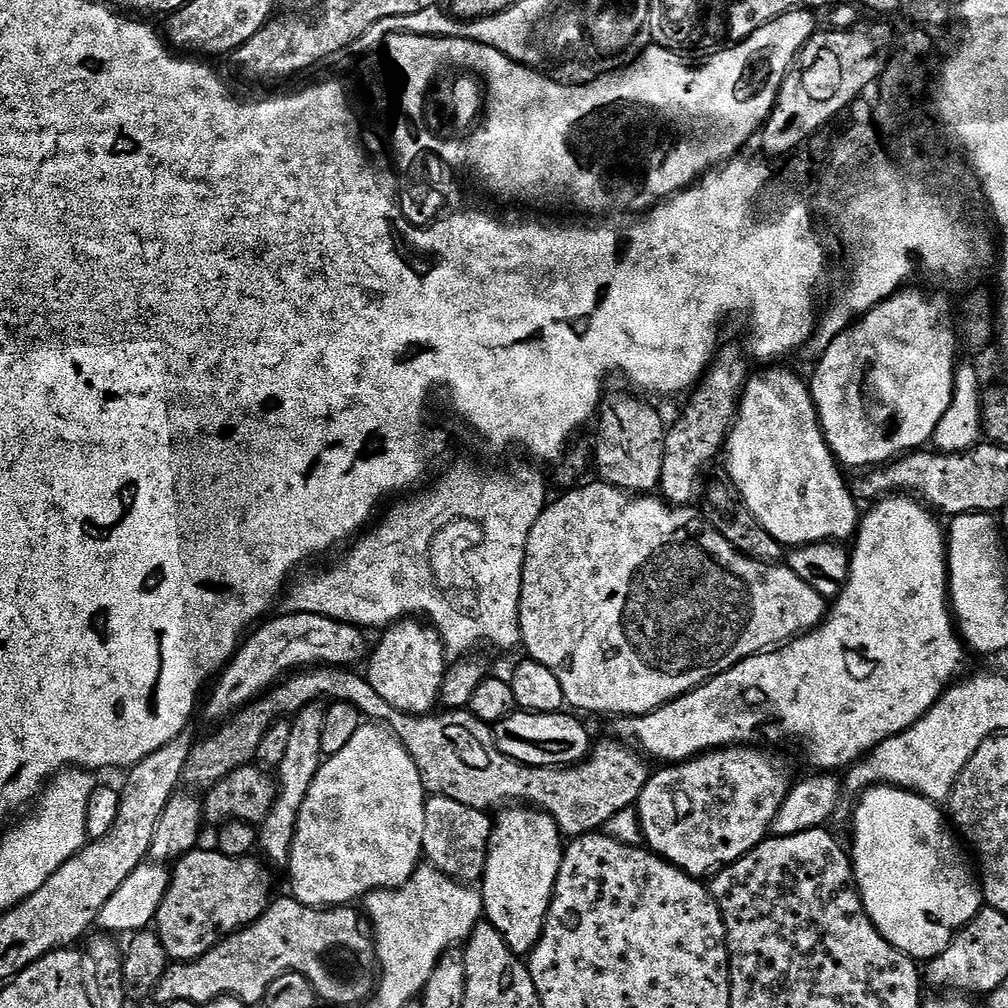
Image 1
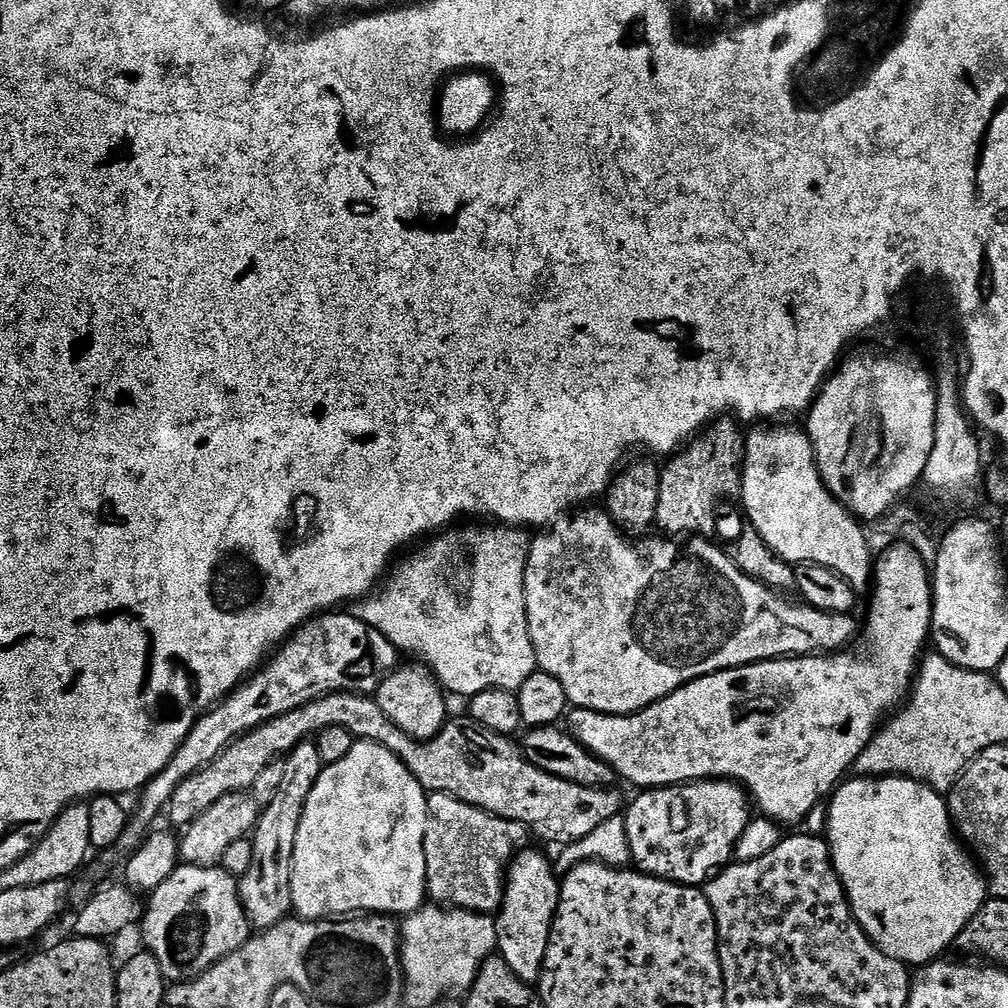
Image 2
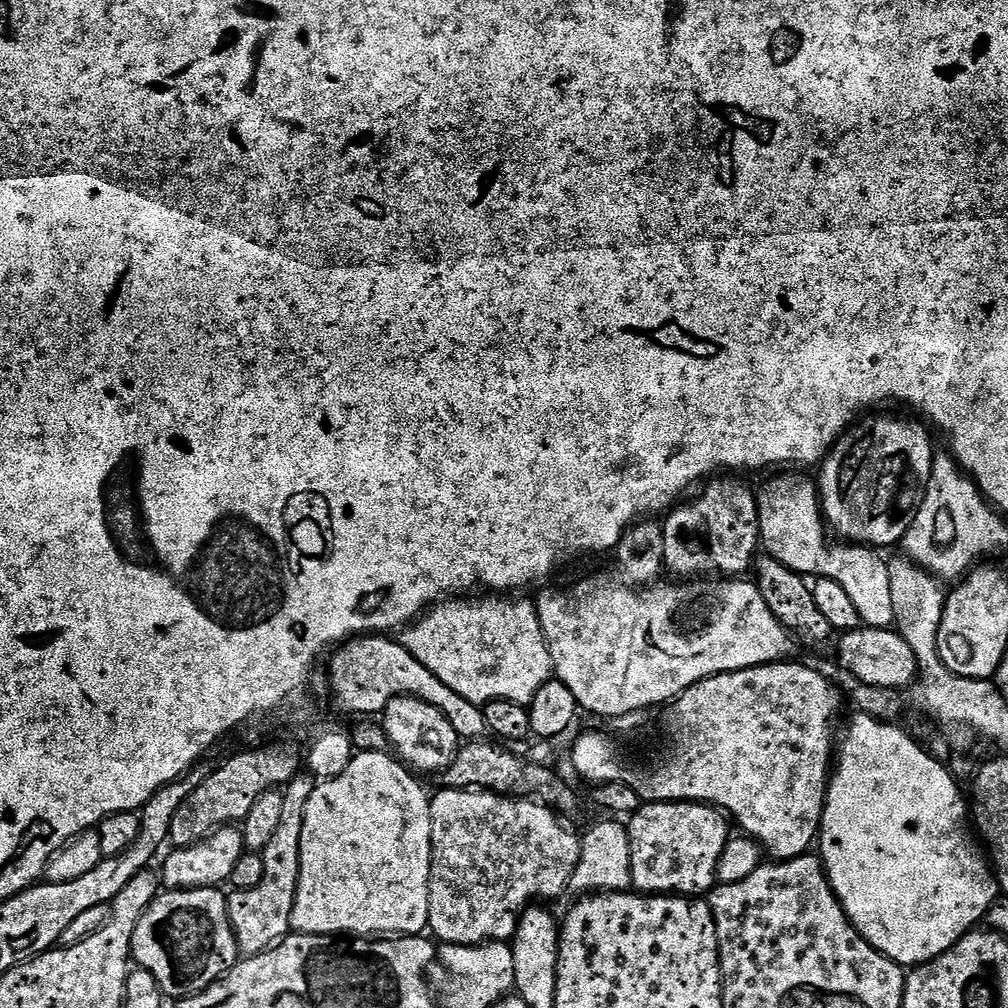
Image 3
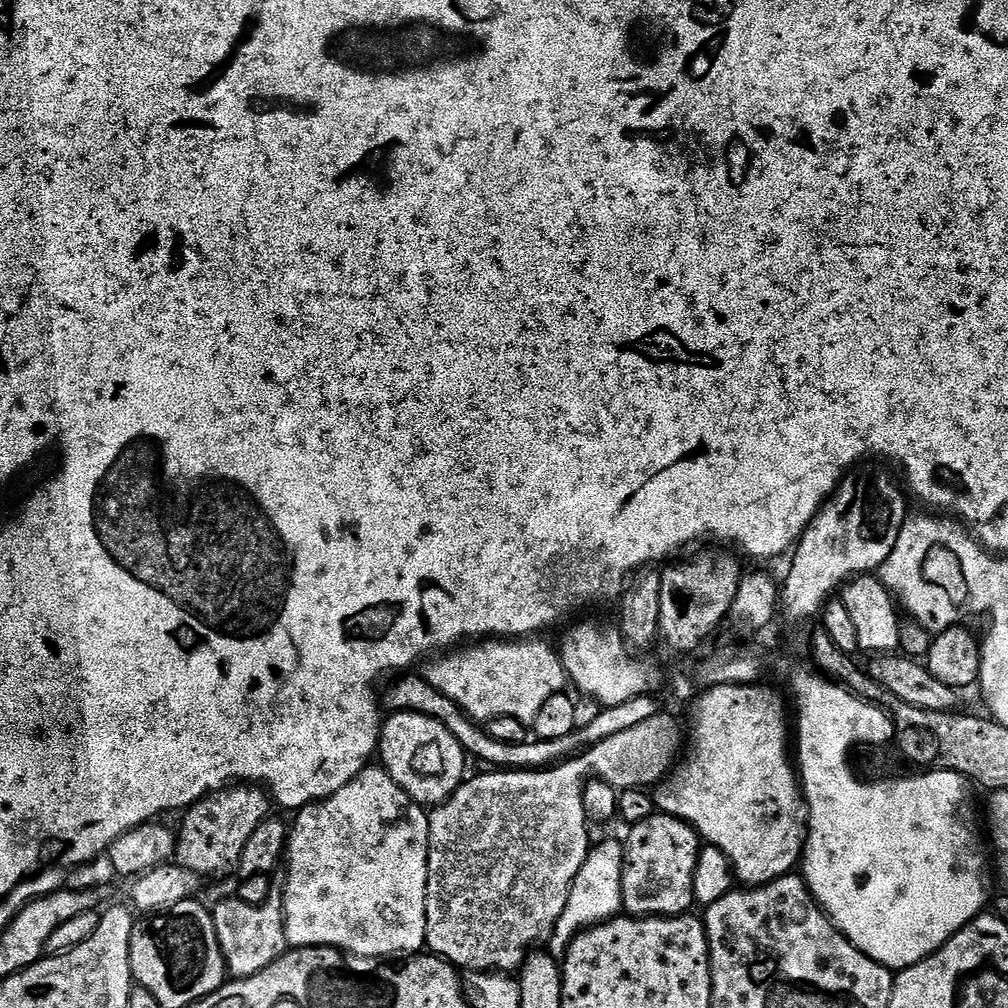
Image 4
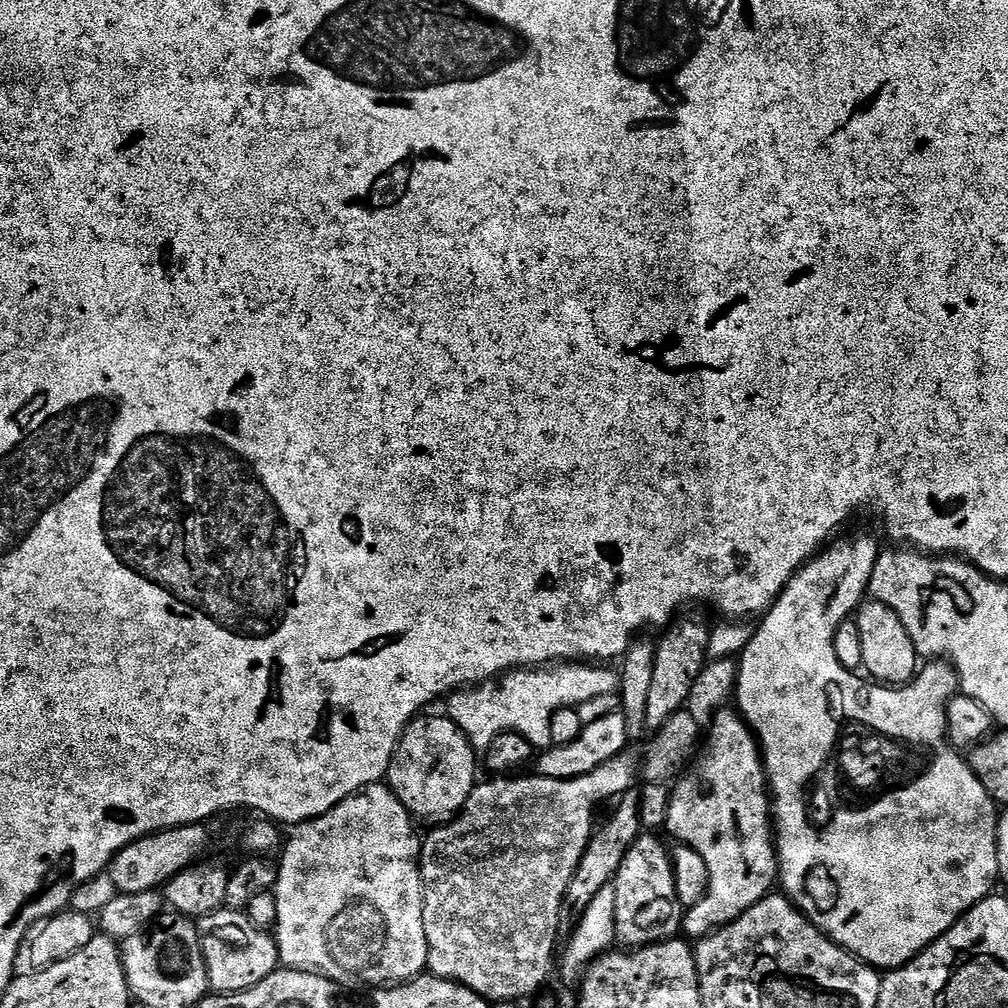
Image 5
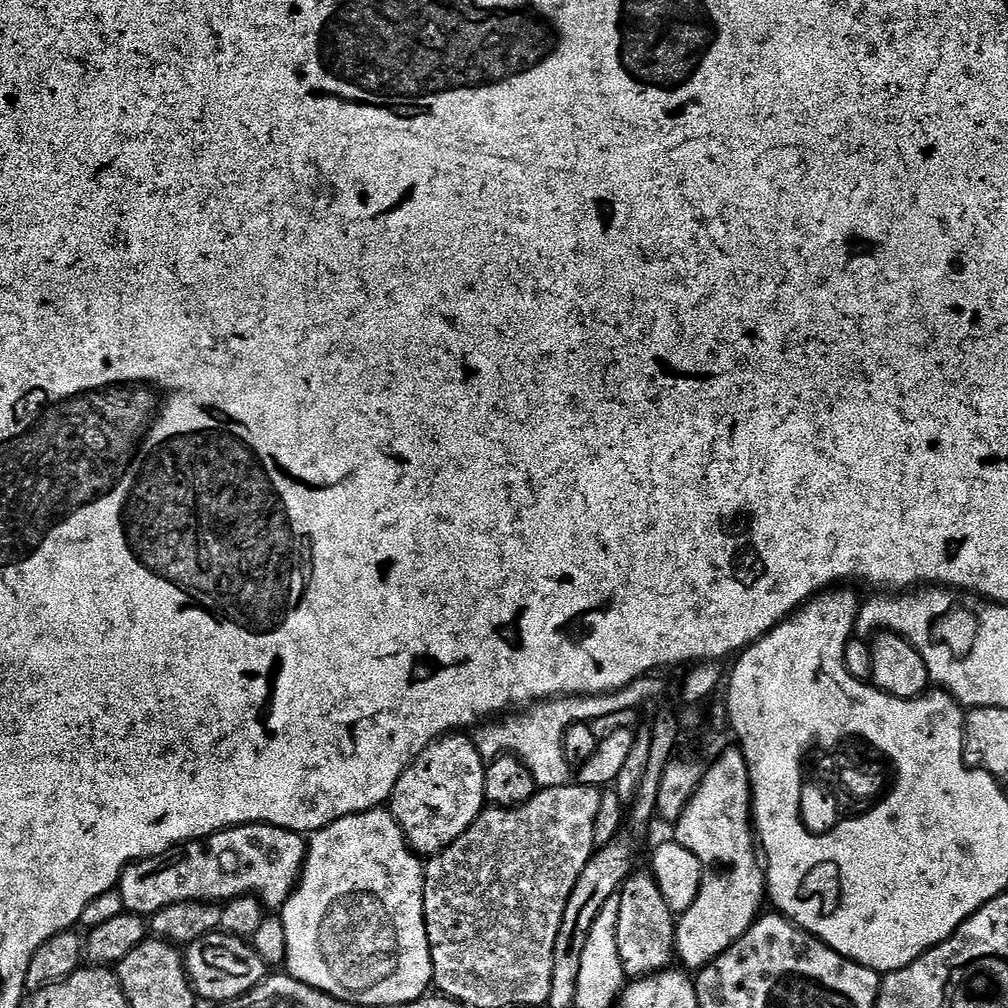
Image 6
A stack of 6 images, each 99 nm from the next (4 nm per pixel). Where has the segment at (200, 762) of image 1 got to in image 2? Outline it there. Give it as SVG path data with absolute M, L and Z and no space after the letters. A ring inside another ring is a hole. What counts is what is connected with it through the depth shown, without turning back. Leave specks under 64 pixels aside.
M335 692L329 696L323 696L317 700L312 700L306 706L298 710L290 710L290 714L282 714L262 726L258 726L252 732L247 732L240 739L235 740L229 748L224 749L214 762L210 762L198 774L187 776L174 790L172 801L169 802L166 809L166 816L169 816L174 823L180 827L180 830L187 829L189 824L194 823L199 816L218 798L226 798L226 794L234 794L250 790L257 780L258 774L266 770L266 766L277 763L281 758L294 751L303 740L312 740L317 734L327 733L330 728L343 728L356 740L373 740L375 744L386 746L405 766L418 778L418 782L424 788L425 792L441 792L447 796L458 798L467 804L473 804L476 808L486 810L495 816L501 816L503 820L511 822L513 825L529 824L532 828L540 831L540 836L544 840L549 840L557 846L565 846L573 841L586 838L588 834L593 834L594 830L602 826L610 818L621 815L622 804L620 808L620 796L616 792L600 792L599 787L587 788L581 784L575 784L569 780L563 780L561 776L550 774L538 766L534 766L528 757L524 755L519 747L512 745L513 741L507 736L499 736L490 730L480 727L479 724L469 722L467 719L455 720L449 719L445 723L444 729L435 736L433 740L413 740L382 710L375 702L371 695L357 696L354 692Z

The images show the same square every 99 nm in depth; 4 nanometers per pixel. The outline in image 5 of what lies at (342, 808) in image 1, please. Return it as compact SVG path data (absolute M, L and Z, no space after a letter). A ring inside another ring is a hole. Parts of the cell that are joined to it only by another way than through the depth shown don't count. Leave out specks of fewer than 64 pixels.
M387 783L371 784L355 792L350 798L338 802L334 810L322 814L305 824L295 825L291 829L292 837L287 837L283 845L284 857L279 857L276 873L276 901L278 902L278 918L274 935L276 945L280 951L280 962L285 968L297 968L303 972L319 972L322 976L335 977L336 968L340 972L349 972L352 976L361 976L371 986L395 986L403 984L405 980L412 980L421 975L428 966L428 943L426 942L426 926L422 922L424 909L424 879L420 873L421 837L416 837L417 825L411 812L402 806L402 802L392 793Z

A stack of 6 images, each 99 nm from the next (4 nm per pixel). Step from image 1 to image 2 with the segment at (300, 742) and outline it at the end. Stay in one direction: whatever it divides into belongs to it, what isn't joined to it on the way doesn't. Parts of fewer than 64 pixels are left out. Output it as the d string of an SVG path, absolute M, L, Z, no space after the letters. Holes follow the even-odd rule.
M303 740L294 751L289 752L287 756L283 757L282 763L284 769L282 770L282 782L278 785L278 794L274 794L274 802L270 802L270 806L264 808L260 813L260 819L256 821L256 830L252 833L250 839L252 842L252 849L254 850L254 862L250 862L250 870L245 876L239 877L238 883L240 885L240 900L244 904L244 913L248 915L248 923L252 925L253 929L263 930L272 928L278 922L289 919L293 915L294 909L292 906L292 879L294 878L294 837L298 835L298 826L302 822L302 810L306 806L306 798L310 798L310 790L314 790L314 782L318 782L320 772L323 770L325 761L320 760L322 756L322 749L312 740Z

